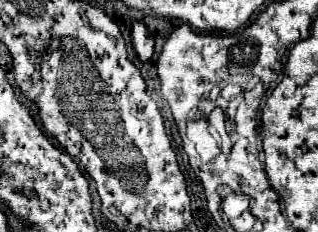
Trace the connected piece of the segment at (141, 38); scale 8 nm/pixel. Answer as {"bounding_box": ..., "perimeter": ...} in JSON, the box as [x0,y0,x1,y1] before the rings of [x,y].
{"bounding_box":[132,23,154,63],"perimeter":[[[134,23],[132,27],[132,47],[142,63],[148,63],[154,53],[154,39],[146,31],[144,23]]]}

